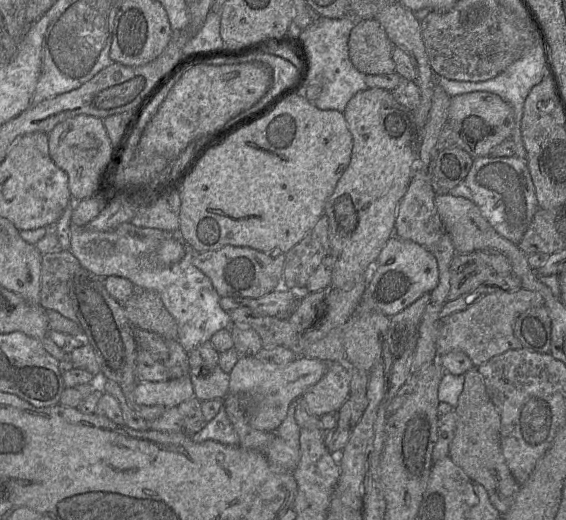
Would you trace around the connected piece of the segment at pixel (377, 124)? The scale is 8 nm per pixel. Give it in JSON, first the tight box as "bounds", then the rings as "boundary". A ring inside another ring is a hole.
{"bounds":[324,88,420,289],"boundary":[[[368,88],[358,92],[348,102],[343,115],[353,137],[351,161],[324,208],[329,220],[329,255],[335,259],[331,287],[339,289],[356,276],[369,274],[387,241],[394,236],[398,206],[416,167],[420,143],[420,128],[413,111],[398,103],[387,90]]]}

